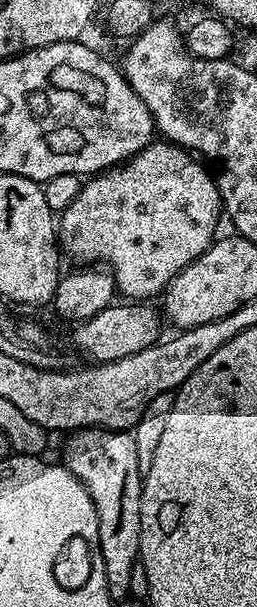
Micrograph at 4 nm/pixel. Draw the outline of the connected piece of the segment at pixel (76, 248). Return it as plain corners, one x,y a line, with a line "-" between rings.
159,139
118,167
84,180
79,194
61,212
57,233
66,256
68,253
73,260
79,261
75,263
102,263
106,266
115,279
116,290
127,296
124,298
158,298
174,277
216,240
215,228
219,225
222,209
223,201
219,198
219,186
212,170
183,146

